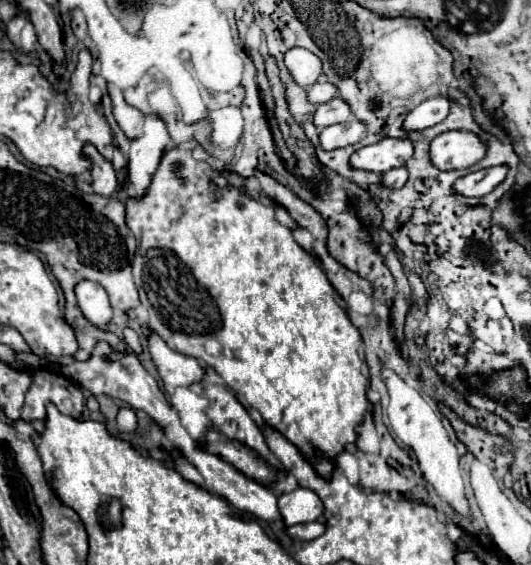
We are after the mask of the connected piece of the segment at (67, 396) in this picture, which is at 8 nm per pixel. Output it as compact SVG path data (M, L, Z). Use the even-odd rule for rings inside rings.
M37 369L31 375L33 375L33 383L31 383L31 387L25 395L21 419L43 421L45 405L49 401L53 401L61 413L71 415L75 419L81 417L85 397L83 397L79 385L69 381L65 375L53 373L53 371L47 371L47 369ZM37 415L43 415L43 417L37 417Z

